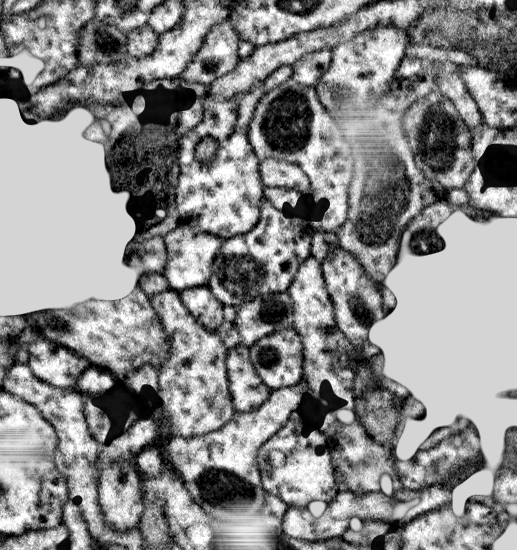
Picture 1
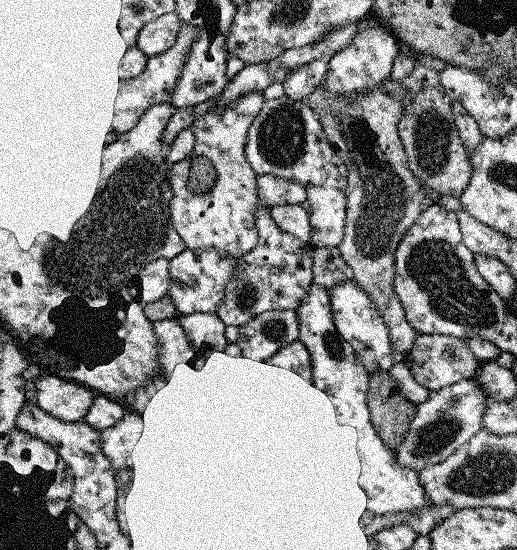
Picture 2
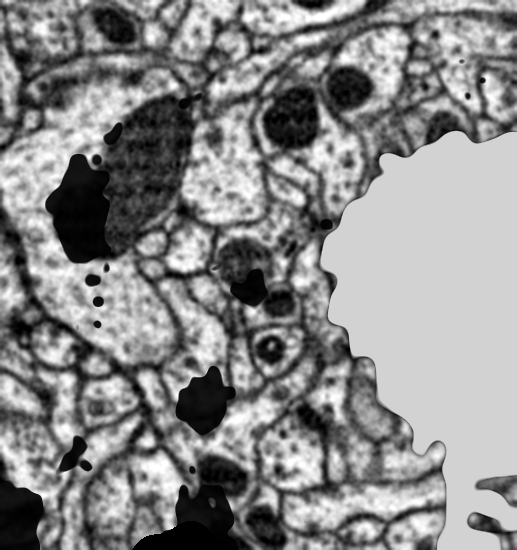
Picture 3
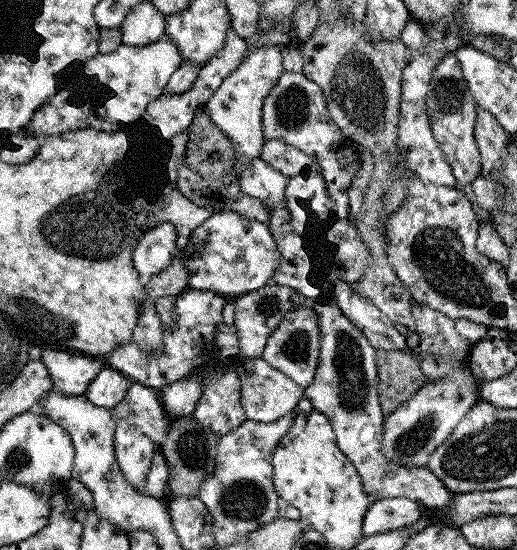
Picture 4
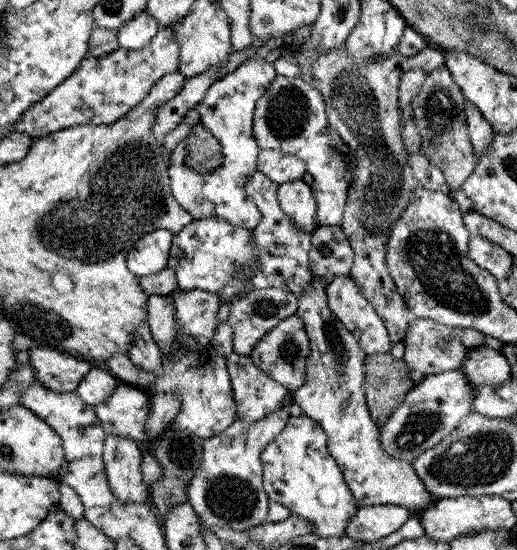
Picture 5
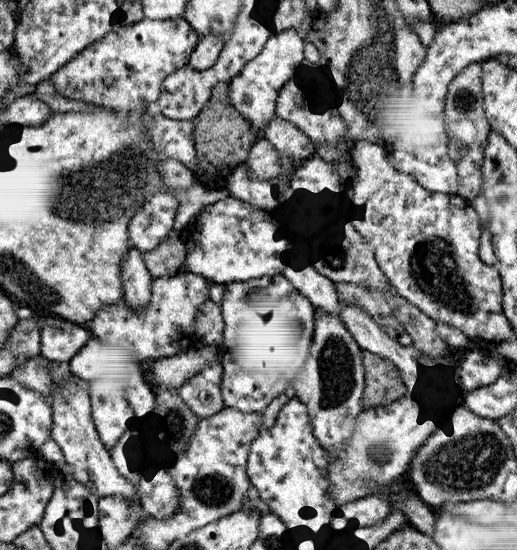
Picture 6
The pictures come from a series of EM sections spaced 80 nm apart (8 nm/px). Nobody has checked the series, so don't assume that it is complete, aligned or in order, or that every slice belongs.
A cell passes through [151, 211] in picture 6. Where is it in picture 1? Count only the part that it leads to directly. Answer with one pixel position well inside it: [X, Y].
[150, 258]

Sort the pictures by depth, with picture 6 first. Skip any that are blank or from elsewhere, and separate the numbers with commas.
6, 4, 5, 2, 1, 3

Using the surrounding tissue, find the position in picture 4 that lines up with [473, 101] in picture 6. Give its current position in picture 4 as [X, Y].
[461, 90]

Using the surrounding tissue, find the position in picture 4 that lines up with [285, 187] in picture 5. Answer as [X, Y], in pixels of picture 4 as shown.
[290, 183]

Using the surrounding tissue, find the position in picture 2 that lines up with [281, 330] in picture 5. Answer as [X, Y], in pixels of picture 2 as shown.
[289, 350]

